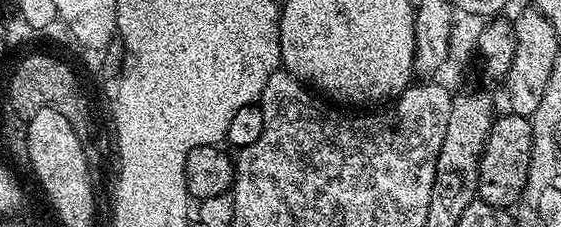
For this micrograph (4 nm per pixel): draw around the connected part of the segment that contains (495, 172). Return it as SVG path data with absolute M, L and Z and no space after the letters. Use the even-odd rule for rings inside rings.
M498 115L494 119L479 162L477 195L496 208L512 209L527 186L529 163L533 153L533 126L528 116Z

